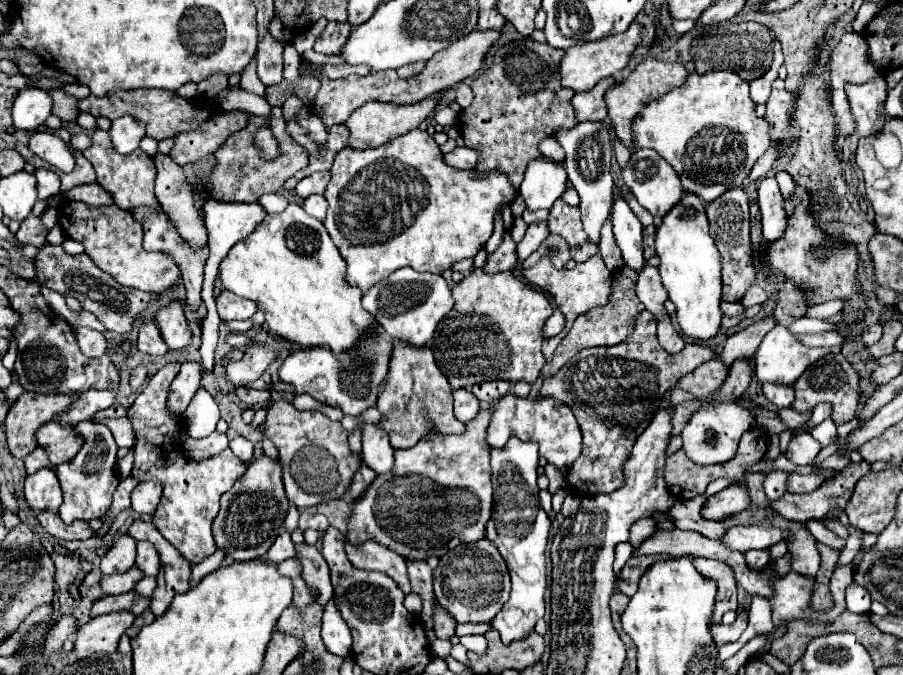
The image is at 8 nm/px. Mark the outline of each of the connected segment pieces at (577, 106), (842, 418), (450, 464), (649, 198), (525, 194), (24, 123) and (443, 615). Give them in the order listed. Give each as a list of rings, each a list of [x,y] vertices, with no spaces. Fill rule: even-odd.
[[[602,79],[598,81],[598,85],[590,91],[584,93],[576,93],[572,97],[572,107],[576,111],[576,123],[584,123],[584,121],[602,121],[606,119],[606,105],[604,105],[604,93],[606,89],[614,85],[614,79]]]
[[[842,353],[838,355],[828,355],[822,357],[820,361],[816,361],[816,365],[812,365],[812,369],[806,369],[802,373],[802,377],[796,381],[794,385],[796,391],[796,399],[792,403],[794,411],[800,413],[808,413],[812,411],[818,403],[830,403],[832,405],[832,413],[830,419],[836,425],[844,425],[848,421],[854,419],[856,409],[860,405],[860,375],[856,373],[856,369],[844,359]]]
[[[482,409],[470,423],[466,423],[468,429],[464,435],[434,433],[420,439],[412,449],[398,449],[394,453],[396,465],[392,473],[376,477],[364,497],[352,505],[352,515],[348,519],[350,541],[356,545],[366,539],[374,539],[406,559],[428,559],[432,555],[440,557],[460,543],[472,543],[484,537],[484,529],[492,513],[490,447],[486,443],[488,421],[490,413]]]
[[[638,149],[630,155],[626,167],[620,169],[620,177],[624,181],[624,185],[632,191],[632,195],[638,199],[638,203],[642,207],[646,207],[654,217],[664,217],[664,213],[668,213],[668,209],[672,209],[672,205],[676,205],[676,201],[680,201],[680,193],[684,193],[680,179],[676,177],[676,171],[652,149]]]
[[[542,159],[530,161],[524,181],[520,185],[520,197],[524,199],[526,209],[550,209],[554,201],[564,193],[566,179],[568,177],[562,167]]]
[[[28,87],[18,91],[12,107],[14,127],[24,131],[38,129],[52,115],[52,97],[48,91],[38,87]]]
[[[434,601],[434,633],[438,639],[450,639],[456,633],[456,621],[438,601]]]

